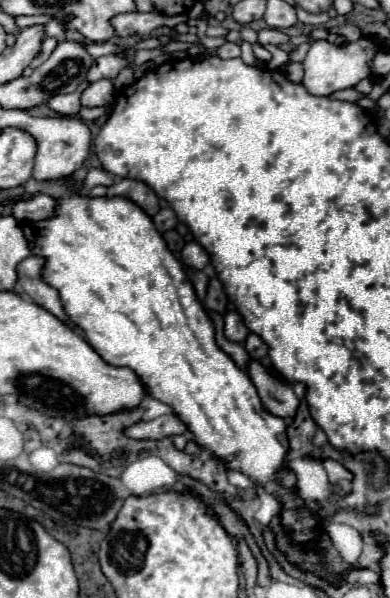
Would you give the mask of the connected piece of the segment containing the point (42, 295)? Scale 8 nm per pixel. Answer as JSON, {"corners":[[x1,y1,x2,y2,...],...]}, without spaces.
{"corners":[[28,256,26,260,22,260,18,264,18,268,16,268,16,272,18,272,18,284,16,284,18,292,24,294,26,298,34,300,36,304,42,304,42,308,46,308,58,320,68,322,58,292,52,286,48,286,40,276,42,264,44,264,44,260,38,258,38,256]]}

